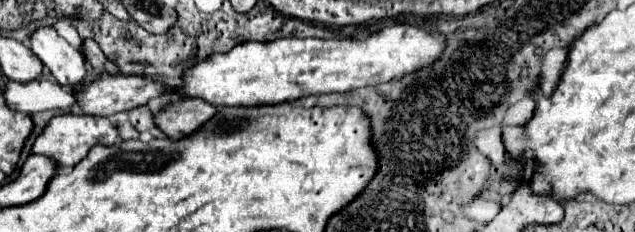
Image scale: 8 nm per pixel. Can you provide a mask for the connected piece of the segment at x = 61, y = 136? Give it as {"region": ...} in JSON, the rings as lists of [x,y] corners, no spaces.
{"region":[[[63,114],[63,116],[55,116],[45,128],[43,132],[35,138],[33,146],[31,146],[31,154],[41,154],[51,158],[59,168],[73,168],[77,162],[81,162],[87,152],[97,146],[97,144],[115,144],[115,136],[117,136],[117,128],[109,122],[109,118],[101,118],[101,116],[77,116],[77,114]]]}

